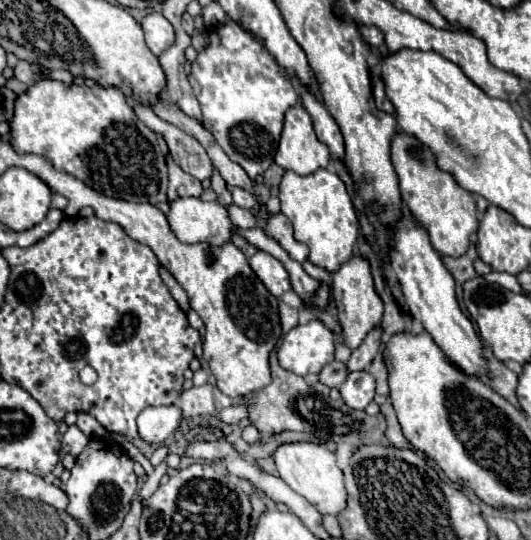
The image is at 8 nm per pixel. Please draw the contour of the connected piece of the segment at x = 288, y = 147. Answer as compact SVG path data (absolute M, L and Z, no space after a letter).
M302 104L286 112L284 130L274 162L280 168L292 170L300 176L312 174L318 168L326 168L330 164L330 150L316 138L312 120Z

